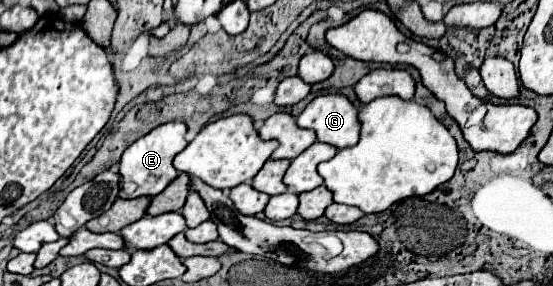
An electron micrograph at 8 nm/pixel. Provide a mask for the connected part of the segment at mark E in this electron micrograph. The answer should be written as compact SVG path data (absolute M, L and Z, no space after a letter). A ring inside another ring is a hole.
M166 123L156 127L146 137L134 141L122 155L118 175L120 175L120 199L136 199L136 197L154 197L164 191L174 179L176 169L172 167L172 159L186 147L186 125L184 123Z

